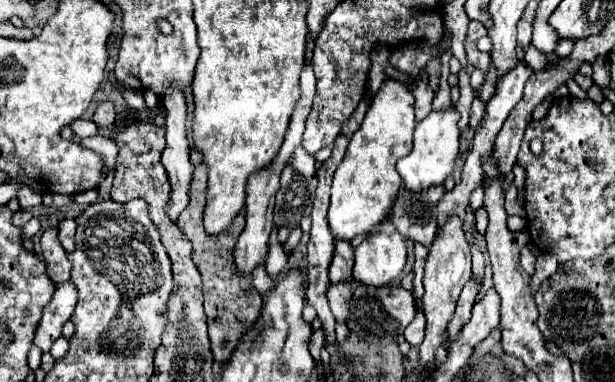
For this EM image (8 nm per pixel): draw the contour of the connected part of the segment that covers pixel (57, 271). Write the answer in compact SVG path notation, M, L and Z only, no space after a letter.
M48 227L42 233L42 255L46 263L46 273L56 285L70 279L72 265L68 261L66 251L62 249L62 243L58 241L58 227Z

